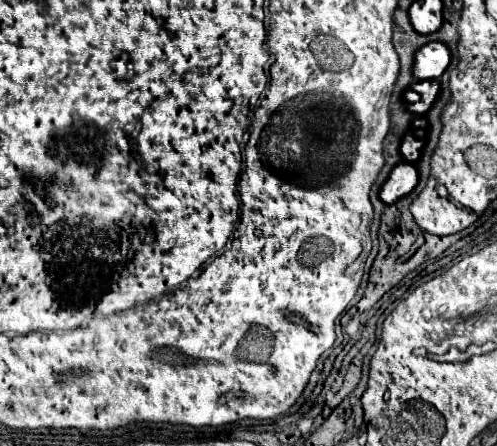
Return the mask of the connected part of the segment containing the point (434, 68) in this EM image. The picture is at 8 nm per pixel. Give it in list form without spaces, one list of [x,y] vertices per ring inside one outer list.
[[[432,41],[418,49],[414,57],[414,77],[416,79],[438,79],[450,65],[450,47],[442,41]]]

